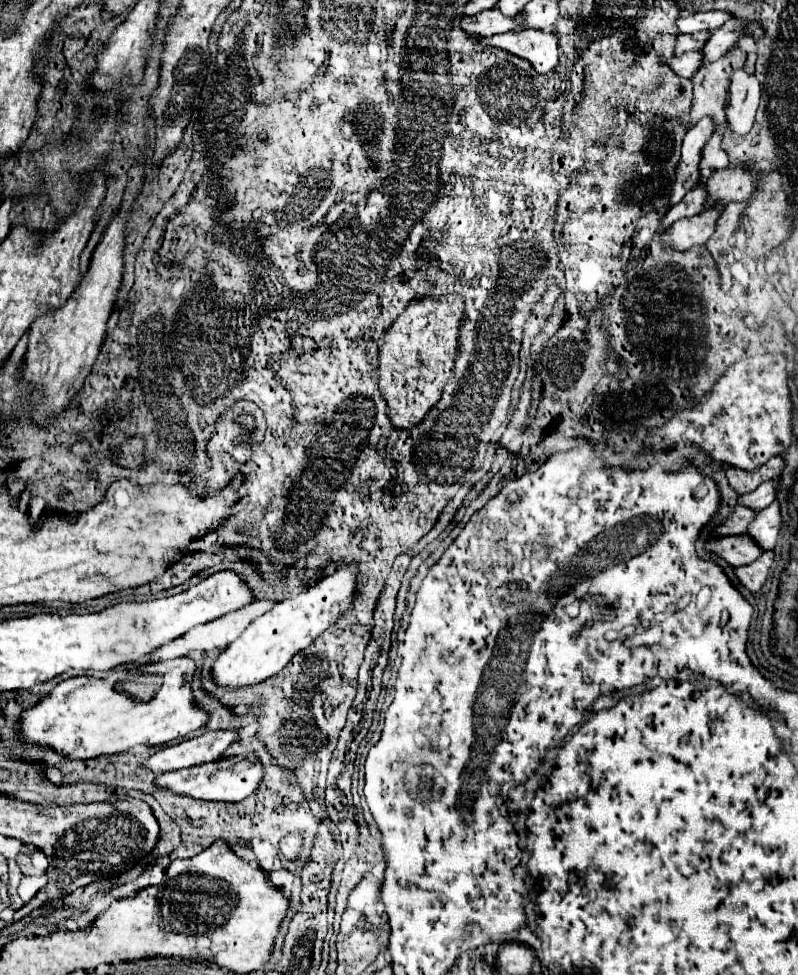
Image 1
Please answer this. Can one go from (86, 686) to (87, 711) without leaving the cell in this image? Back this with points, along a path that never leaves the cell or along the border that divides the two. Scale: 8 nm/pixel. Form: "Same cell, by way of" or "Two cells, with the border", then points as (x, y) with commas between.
Same cell, by way of (84, 699)

